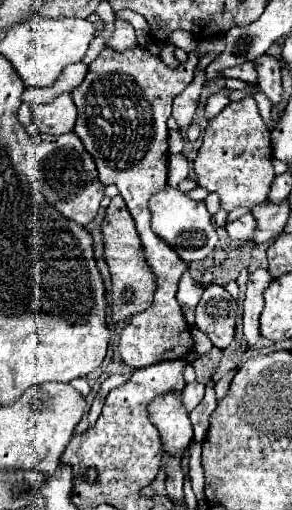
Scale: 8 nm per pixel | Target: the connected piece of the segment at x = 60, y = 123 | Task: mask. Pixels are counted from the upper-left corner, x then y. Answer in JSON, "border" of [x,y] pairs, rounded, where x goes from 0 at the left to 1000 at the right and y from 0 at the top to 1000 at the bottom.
{"border":[[[212,184],[171,204],[103,204],[103,212],[110,212],[110,239],[130,247],[137,259],[199,267],[253,255],[260,208],[240,184]]]}

